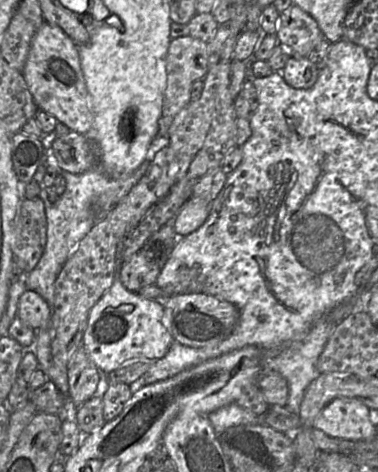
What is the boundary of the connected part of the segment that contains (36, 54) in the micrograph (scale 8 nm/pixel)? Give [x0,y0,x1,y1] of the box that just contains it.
[22,22,94,139]

